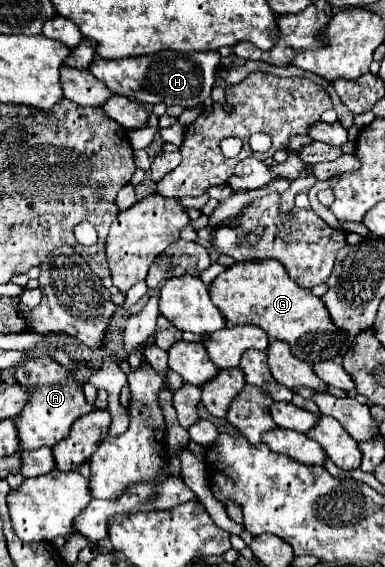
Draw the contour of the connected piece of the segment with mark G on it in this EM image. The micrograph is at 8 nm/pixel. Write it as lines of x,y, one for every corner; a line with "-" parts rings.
253,261
253,263
235,263
225,269
209,289
213,303
221,309
227,323
231,325
257,325
261,327
271,341
279,339
291,345
293,355
319,363
335,359
347,343
347,335
333,321
325,305
311,291
301,289
279,261

